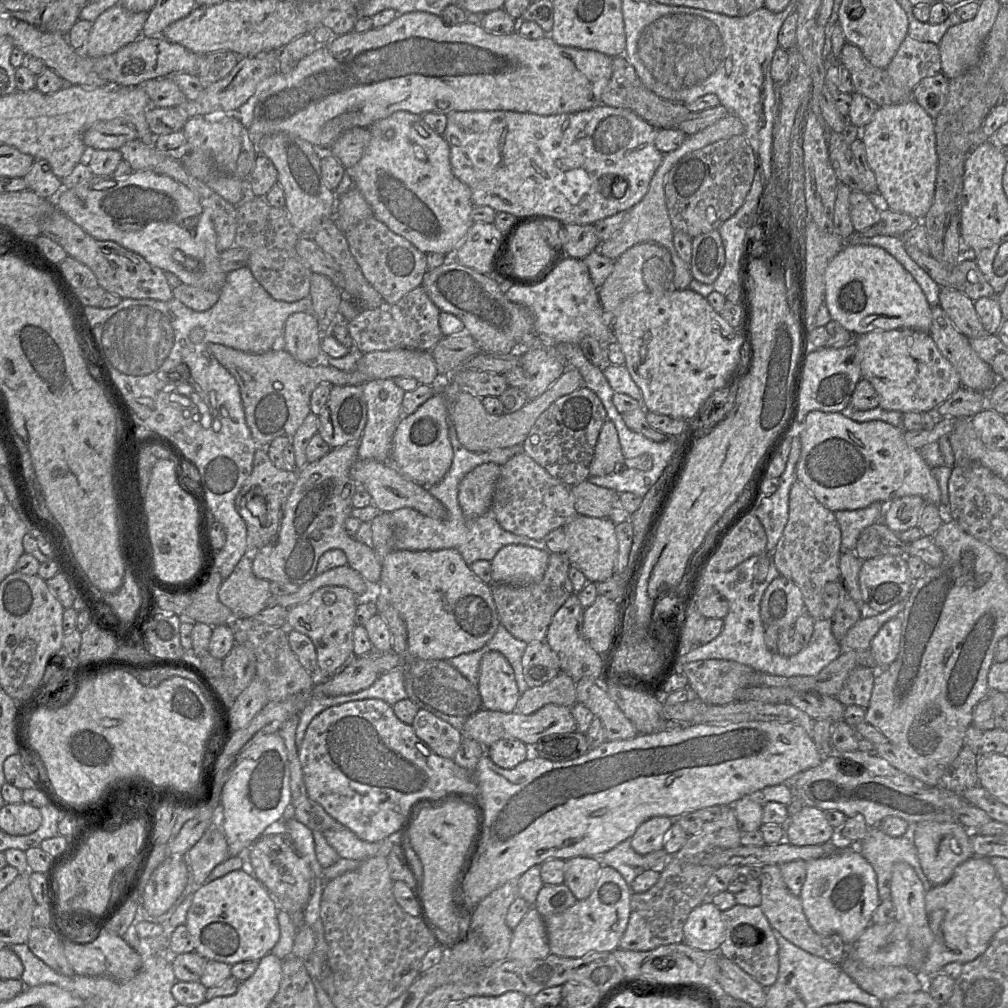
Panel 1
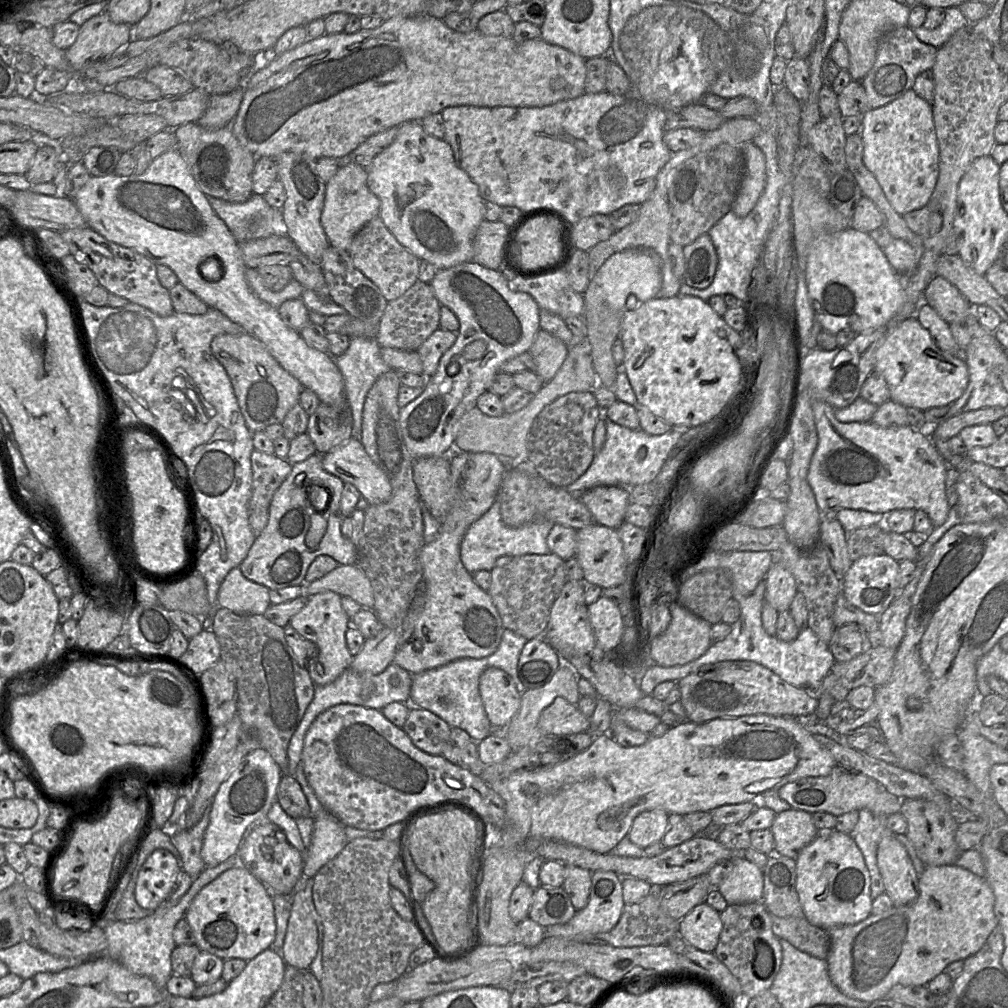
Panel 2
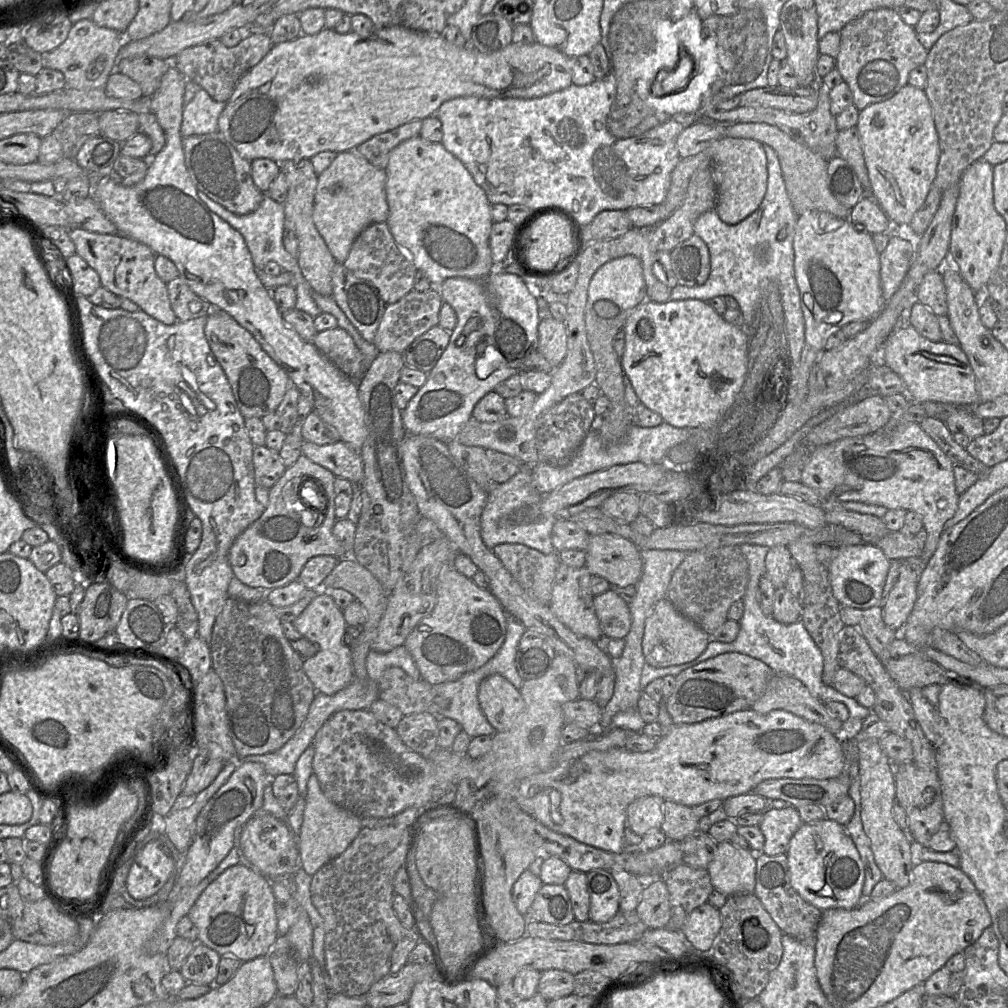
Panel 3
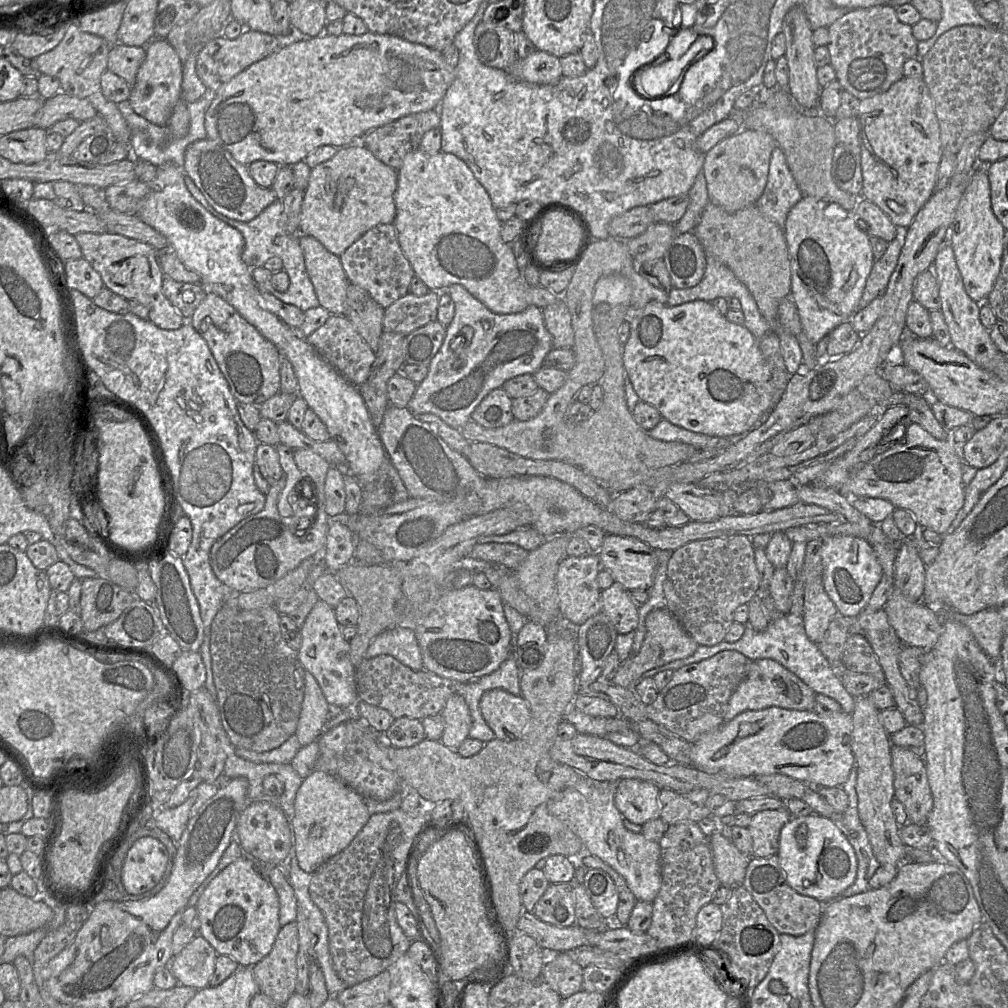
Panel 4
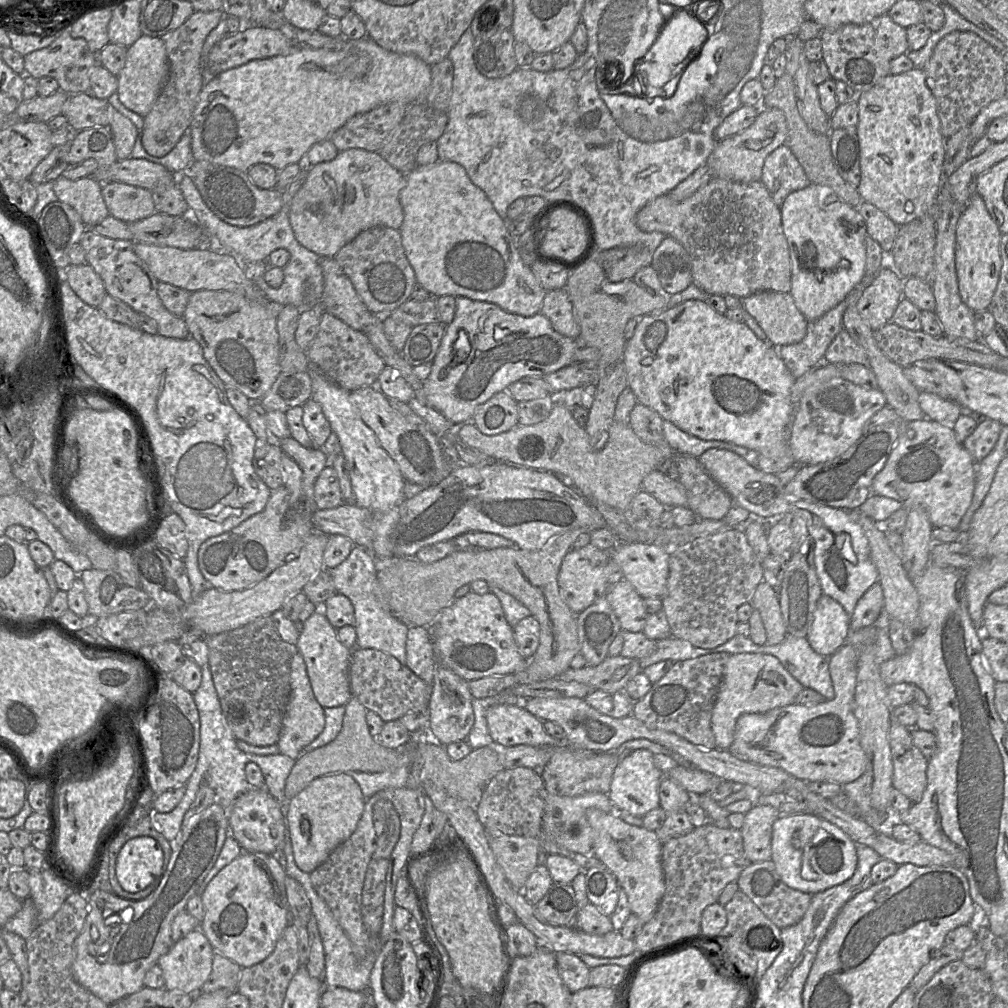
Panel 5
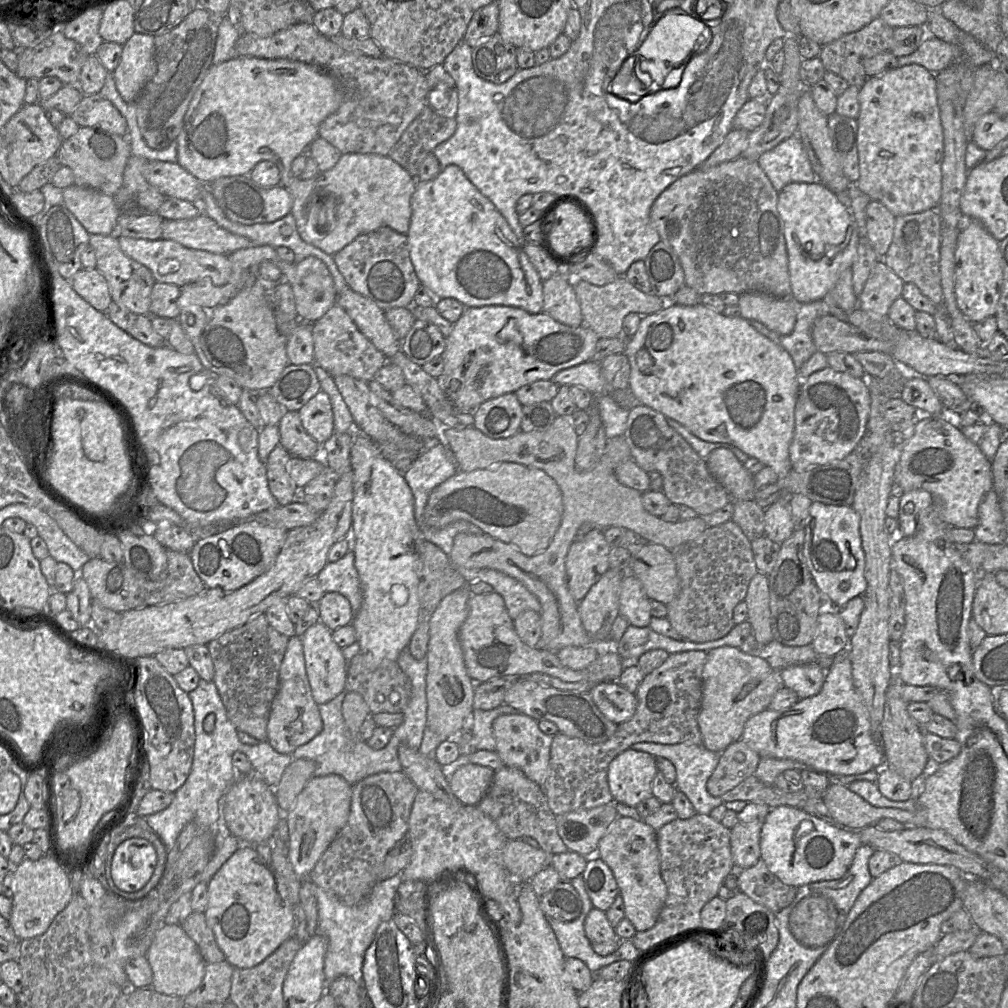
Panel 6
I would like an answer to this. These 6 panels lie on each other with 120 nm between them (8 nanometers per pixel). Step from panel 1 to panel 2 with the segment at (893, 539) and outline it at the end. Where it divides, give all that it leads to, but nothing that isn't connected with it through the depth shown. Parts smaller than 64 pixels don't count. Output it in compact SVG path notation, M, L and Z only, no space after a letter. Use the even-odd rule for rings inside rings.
M874 524L846 533L847 549L850 559L884 554L885 530Z

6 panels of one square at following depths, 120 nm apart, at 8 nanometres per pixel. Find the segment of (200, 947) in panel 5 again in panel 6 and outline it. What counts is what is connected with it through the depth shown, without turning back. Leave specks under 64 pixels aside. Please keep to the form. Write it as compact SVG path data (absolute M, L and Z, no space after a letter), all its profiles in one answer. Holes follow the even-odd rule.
M165 923L156 932L146 953L146 958L153 972L150 987L165 995L184 998L200 986L205 975L207 963L201 956L197 944L180 925Z

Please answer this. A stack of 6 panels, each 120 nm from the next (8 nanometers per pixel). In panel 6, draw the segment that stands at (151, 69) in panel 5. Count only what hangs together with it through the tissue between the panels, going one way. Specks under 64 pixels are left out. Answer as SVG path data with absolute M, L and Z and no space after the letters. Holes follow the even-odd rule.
M134 33L123 44L122 55L112 72L116 88L128 103L135 103L145 84L156 73L154 37Z

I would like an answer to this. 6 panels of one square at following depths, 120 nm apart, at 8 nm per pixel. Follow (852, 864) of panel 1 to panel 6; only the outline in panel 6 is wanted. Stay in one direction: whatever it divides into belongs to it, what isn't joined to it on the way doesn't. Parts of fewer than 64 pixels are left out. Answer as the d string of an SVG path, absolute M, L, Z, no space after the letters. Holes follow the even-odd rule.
M789 806L770 809L760 834L761 859L781 882L793 887L840 879L862 845L857 831L827 823Z

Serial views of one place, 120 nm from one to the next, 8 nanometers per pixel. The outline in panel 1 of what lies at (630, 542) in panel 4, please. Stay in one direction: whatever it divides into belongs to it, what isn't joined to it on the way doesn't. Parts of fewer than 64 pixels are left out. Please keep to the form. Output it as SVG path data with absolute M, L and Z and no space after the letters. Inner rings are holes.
M578 515L565 528L567 550L565 552L571 566L578 568L589 582L599 583L612 578L618 557L616 525L608 518Z

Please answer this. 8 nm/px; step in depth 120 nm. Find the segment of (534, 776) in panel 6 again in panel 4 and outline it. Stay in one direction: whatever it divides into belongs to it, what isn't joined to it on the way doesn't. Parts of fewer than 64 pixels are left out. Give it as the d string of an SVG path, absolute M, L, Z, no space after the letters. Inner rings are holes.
M502 689L485 691L479 707L495 738L503 741L519 739L531 719L526 700L521 695L513 695Z

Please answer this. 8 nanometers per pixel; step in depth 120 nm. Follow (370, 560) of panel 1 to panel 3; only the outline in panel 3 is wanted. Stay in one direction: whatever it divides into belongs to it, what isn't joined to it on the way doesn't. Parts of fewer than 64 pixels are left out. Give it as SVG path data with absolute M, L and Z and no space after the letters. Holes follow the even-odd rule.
M305 455L286 468L279 480L269 489L269 502L262 515L248 526L234 541L228 553L228 560L233 574L242 583L264 590L272 590L297 580L305 563L318 555L329 555L337 558L344 556L344 549L333 534L335 516L334 481L336 476L328 469L312 462ZM298 477L300 483L295 485L289 495L290 508L284 499L284 488L289 481ZM307 481L317 481L326 498L323 510L324 521L319 528L309 529L301 521L296 511L312 512L315 508L301 493L301 486Z

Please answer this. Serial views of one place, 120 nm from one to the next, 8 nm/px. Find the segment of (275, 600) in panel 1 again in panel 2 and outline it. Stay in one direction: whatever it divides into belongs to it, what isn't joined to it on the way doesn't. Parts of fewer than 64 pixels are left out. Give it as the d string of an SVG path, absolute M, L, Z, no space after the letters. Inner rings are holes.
M339 565L325 576L311 583L304 583L304 597L332 591L340 596L347 596L363 608L374 608L372 585L362 569L356 565Z

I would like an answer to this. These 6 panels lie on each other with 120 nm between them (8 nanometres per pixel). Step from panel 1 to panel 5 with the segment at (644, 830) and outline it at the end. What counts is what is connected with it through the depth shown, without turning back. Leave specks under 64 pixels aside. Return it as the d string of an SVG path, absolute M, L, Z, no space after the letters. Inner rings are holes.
M647 749L626 752L618 762L612 776L607 796L616 810L624 810L638 817L644 817L649 811L660 806L659 785L664 776L654 764L654 754Z

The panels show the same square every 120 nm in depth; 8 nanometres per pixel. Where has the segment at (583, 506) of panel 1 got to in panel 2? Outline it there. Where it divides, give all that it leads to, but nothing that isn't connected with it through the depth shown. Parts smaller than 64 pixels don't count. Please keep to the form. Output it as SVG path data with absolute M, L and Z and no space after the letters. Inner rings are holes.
M596 486L578 495L593 515L594 522L619 529L630 504L630 489L624 486Z

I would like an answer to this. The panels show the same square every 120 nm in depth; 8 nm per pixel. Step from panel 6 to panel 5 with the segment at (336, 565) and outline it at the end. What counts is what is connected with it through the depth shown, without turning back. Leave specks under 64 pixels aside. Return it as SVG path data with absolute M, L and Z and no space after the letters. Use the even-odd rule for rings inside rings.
M354 545L348 557L332 569L327 569L337 593L345 595L354 608L355 647L373 648L394 656L405 665L406 640L409 625L393 616L385 606L383 592L376 576L375 558L371 552Z

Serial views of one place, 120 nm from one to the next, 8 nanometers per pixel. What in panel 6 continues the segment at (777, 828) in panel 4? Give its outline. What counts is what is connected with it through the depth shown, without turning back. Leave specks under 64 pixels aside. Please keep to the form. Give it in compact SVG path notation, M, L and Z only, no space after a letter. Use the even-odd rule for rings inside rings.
M748 803L737 814L736 823L730 831L730 849L736 870L745 870L754 866L761 858L760 834L770 808L764 804Z

